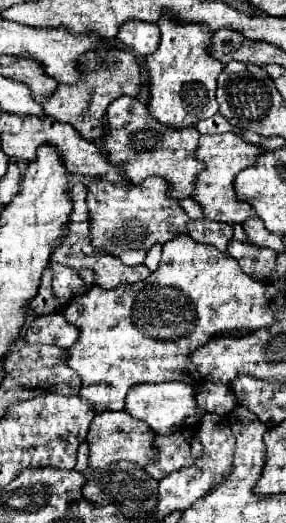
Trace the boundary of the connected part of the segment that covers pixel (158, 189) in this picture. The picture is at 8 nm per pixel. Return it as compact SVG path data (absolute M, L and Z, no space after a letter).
M158 176L144 180L142 184L128 182L108 182L104 178L86 182L86 202L90 214L90 244L96 252L106 252L114 258L120 258L126 266L144 264L146 252L156 244L172 240L174 234L184 234L184 210L178 206L178 200L168 198L168 184Z

